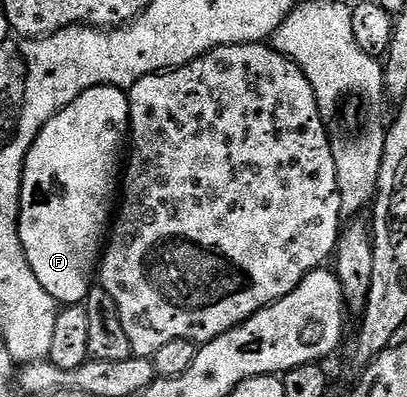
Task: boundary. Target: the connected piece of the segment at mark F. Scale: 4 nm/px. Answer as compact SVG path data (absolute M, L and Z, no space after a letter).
M95 87L83 91L73 103L66 105L66 109L44 124L42 133L38 133L34 145L28 151L20 190L22 249L26 249L26 261L30 261L34 277L38 277L42 289L46 289L46 293L50 293L57 304L83 304L97 278L106 246L106 232L114 215L112 198L118 195L122 152L129 131L127 94L119 87Z

